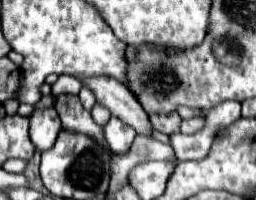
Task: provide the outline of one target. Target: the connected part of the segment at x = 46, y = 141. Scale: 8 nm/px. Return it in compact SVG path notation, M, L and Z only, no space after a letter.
M55 106L37 108L37 110L33 110L33 114L29 118L31 118L31 140L33 140L33 144L41 152L49 150L55 144L59 130L63 128Z

